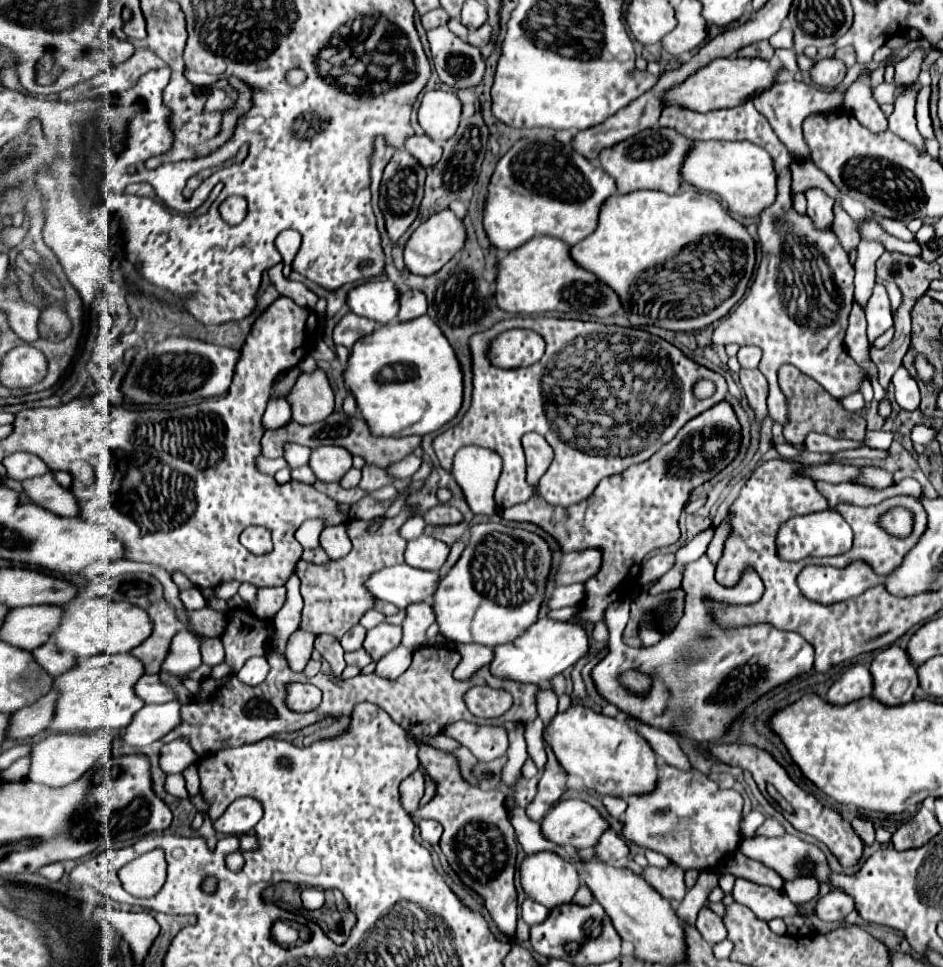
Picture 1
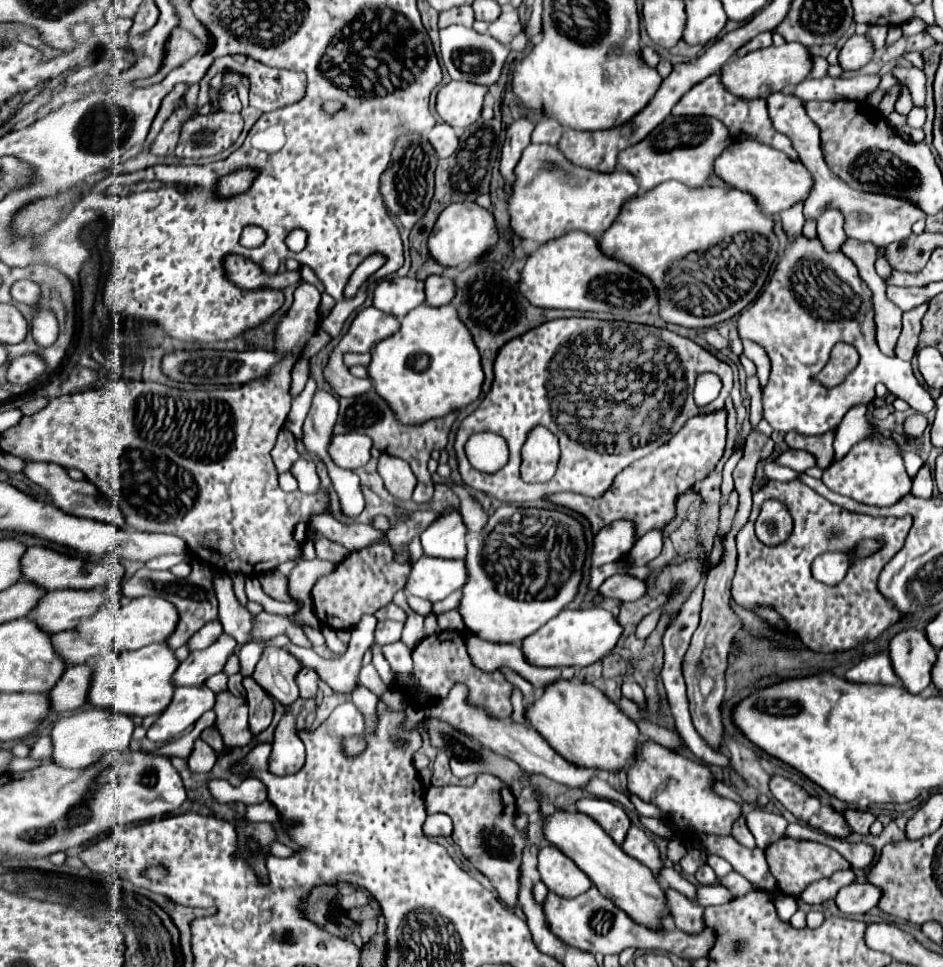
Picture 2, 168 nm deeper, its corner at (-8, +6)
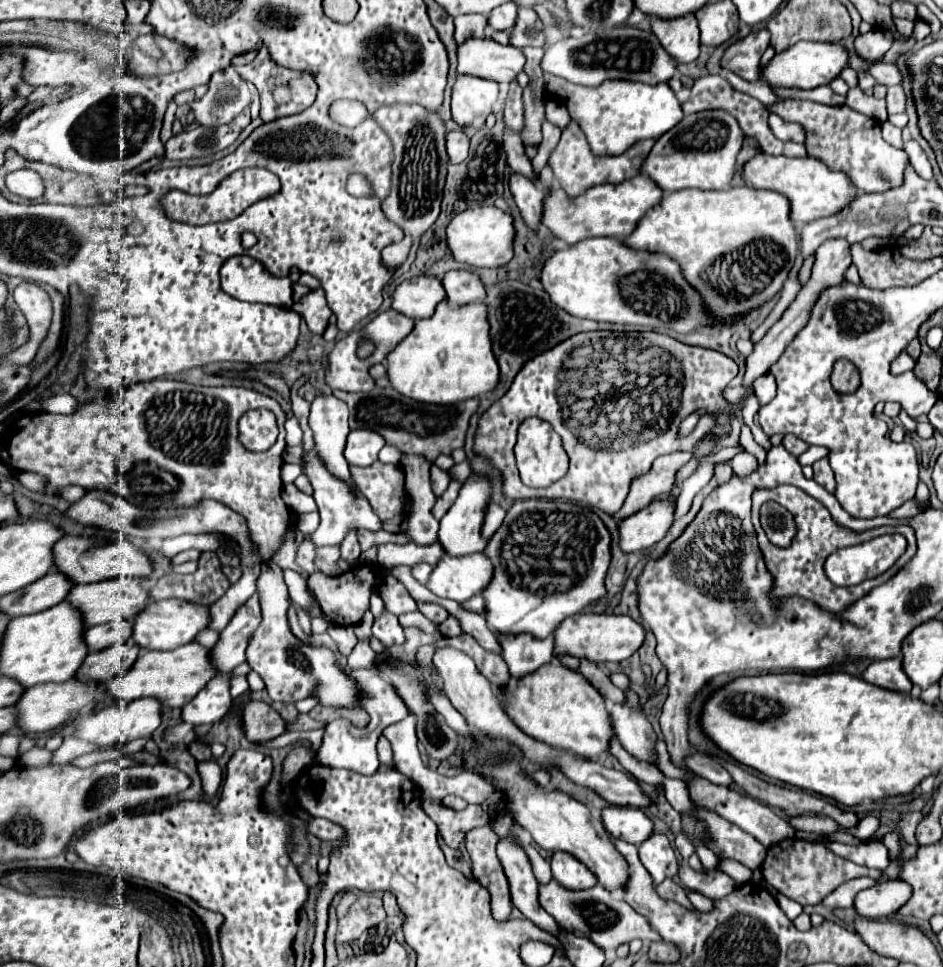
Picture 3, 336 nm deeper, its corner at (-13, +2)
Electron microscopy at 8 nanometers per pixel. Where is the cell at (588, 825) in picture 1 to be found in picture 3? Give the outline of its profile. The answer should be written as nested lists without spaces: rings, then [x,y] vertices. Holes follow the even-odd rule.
[[[608,806],[602,810],[602,820],[616,840],[630,844],[642,844],[652,834],[652,820],[638,808]]]

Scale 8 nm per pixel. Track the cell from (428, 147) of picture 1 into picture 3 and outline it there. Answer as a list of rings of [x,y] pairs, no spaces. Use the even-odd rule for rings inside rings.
[[[454,130],[446,134],[446,148],[450,156],[450,164],[460,164],[468,156],[470,140],[462,130]]]

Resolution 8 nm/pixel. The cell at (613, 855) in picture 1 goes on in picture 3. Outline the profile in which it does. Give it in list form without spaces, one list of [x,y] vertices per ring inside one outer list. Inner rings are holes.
[[[652,834],[638,846],[640,862],[650,872],[656,884],[664,882],[666,878],[674,878],[678,874],[678,862],[674,850],[664,834]]]

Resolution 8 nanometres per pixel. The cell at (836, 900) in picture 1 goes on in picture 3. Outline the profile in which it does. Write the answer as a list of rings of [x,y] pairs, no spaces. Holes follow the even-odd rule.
[[[882,880],[856,894],[854,908],[862,918],[884,918],[896,912],[910,898],[910,886],[902,880]],[[884,914],[884,916],[872,916]]]

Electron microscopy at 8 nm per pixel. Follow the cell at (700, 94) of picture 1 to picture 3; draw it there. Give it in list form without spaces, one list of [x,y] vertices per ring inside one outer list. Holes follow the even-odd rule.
[[[798,42],[784,52],[776,54],[762,70],[760,78],[772,88],[800,88],[812,90],[822,84],[828,84],[832,78],[840,74],[846,66],[846,48],[840,44],[824,44],[824,42]]]

